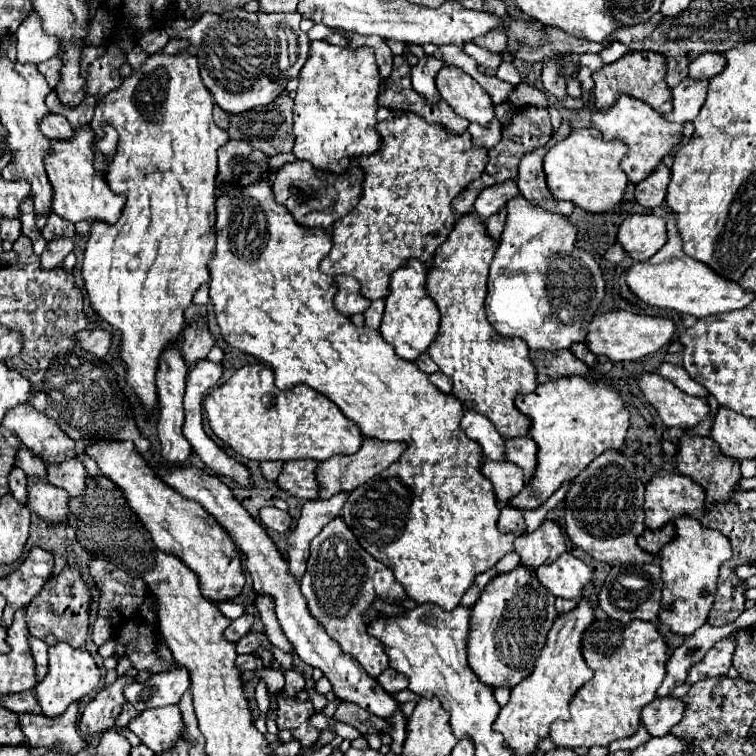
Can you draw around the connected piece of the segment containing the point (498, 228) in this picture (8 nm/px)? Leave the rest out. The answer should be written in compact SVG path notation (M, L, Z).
M503 207L503 211L497 211L495 215L491 215L491 219L487 219L487 231L495 241L499 241L499 235L503 233L505 217L507 217L507 209Z

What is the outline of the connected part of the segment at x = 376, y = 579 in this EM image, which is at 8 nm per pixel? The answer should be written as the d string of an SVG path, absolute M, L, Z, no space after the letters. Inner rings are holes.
M337 517L327 523L311 541L311 555L307 561L307 571L301 577L301 591L307 597L311 615L327 629L327 633L345 653L353 655L361 667L365 667L371 677L379 677L381 671L389 667L383 645L375 637L367 635L369 621L363 617L363 613L371 609L377 595L389 603L397 603L405 599L405 591L399 583L395 583L391 569L361 549L343 519Z

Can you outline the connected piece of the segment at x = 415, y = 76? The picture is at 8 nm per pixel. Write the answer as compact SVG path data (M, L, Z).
M423 57L419 63L411 69L411 79L413 79L413 89L427 99L427 103L435 105L441 97L435 87L435 75L443 67L443 59L437 57Z

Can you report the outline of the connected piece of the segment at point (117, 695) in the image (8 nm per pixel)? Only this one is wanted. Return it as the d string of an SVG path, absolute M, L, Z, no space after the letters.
M117 677L117 681L105 689L101 689L93 701L89 701L81 713L79 727L83 733L99 735L111 727L115 727L117 715L125 703L123 689L133 683L133 677Z

